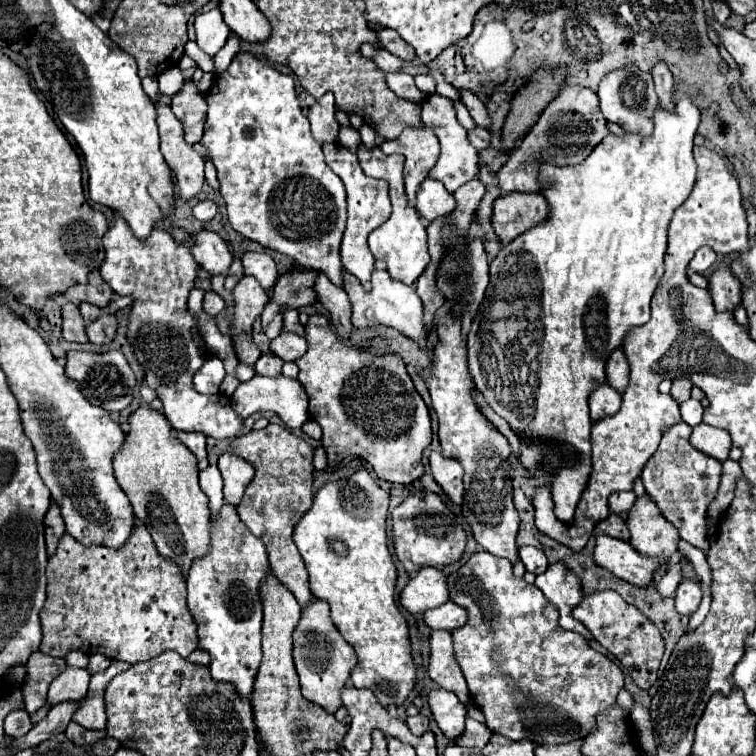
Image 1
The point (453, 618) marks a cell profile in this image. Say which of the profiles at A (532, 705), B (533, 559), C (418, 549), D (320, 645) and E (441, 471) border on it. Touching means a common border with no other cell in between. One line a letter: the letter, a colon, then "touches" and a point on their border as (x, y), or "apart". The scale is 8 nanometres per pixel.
A: touches (464, 608)
B: apart
C: apart
D: apart
E: apart

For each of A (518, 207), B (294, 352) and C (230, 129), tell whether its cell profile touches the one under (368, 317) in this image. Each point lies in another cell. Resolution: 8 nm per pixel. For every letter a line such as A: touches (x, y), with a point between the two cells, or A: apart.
A: apart
B: apart
C: touches (343, 278)

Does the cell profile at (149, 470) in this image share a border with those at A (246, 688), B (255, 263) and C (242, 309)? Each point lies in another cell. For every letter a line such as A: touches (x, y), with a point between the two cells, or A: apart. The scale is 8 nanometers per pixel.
A: touches (208, 551)
B: apart
C: apart

